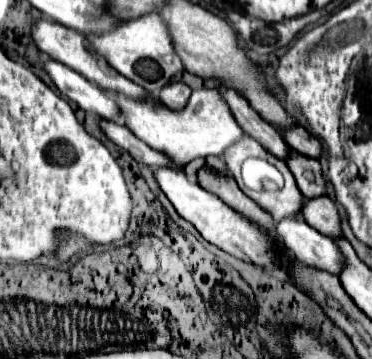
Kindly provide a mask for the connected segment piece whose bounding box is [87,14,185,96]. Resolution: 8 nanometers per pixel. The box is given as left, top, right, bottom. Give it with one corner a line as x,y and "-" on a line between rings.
147,14
141,16
137,20
125,20
117,30
113,32
105,32
105,34
91,34
87,36
91,40
91,44
95,46
95,50
105,56
105,60
117,70
121,72
125,78
133,80
135,84
145,86
149,92
153,92
155,96
159,94
159,90
163,86
169,84
169,80
177,74
183,72
183,64
173,48
173,40
169,34
169,28
165,24
165,20
159,14

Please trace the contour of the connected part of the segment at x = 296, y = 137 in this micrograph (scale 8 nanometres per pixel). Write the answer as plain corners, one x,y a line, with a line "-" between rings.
291,128
287,132
281,132
283,140
299,154
307,156
307,158
321,158
321,142
319,138
311,136
305,128

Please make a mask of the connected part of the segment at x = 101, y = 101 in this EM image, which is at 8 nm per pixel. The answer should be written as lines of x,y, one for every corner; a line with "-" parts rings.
51,58
45,62
45,70
53,78
59,92
65,94
67,98
71,98
73,102
77,102
79,108
83,108
85,112
91,112
103,120
121,122
119,106
97,84
89,82
79,72
75,72
75,70
67,68
65,64
55,62

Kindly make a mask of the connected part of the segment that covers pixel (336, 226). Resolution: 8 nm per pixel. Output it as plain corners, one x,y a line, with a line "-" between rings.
327,196
307,200
303,206
303,218
307,224
311,224
311,228
315,228
317,232
323,232
325,236
331,236
333,240
335,236
343,236
339,210
335,202

